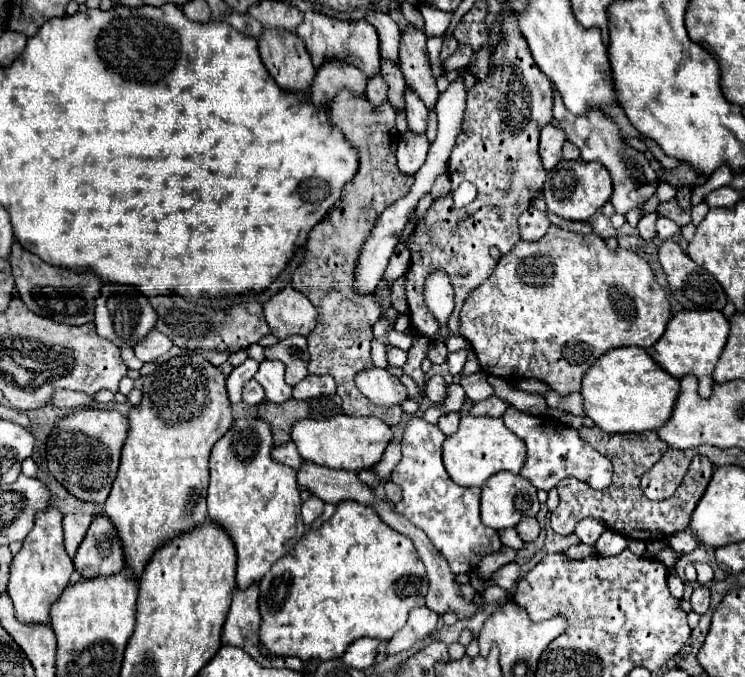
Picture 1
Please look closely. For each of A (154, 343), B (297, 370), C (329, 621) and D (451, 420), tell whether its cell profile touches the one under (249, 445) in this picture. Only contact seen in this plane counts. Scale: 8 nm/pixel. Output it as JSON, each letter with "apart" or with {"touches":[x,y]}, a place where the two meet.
{"A":"apart","B":"apart","C":{"touches":[284,555]},"D":"apart"}

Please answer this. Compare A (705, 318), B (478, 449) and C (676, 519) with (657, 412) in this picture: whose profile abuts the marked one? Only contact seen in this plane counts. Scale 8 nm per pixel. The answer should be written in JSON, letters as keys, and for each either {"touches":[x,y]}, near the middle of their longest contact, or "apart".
{"A":{"touches":[660,365]},"B":"apart","C":{"touches":[623,433]}}

